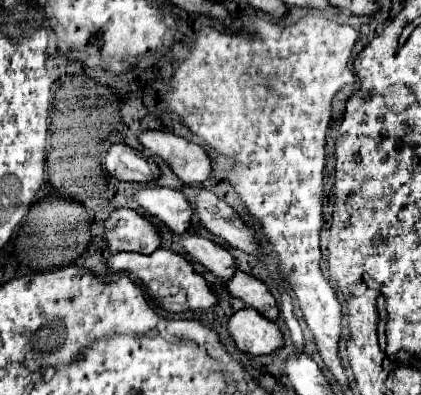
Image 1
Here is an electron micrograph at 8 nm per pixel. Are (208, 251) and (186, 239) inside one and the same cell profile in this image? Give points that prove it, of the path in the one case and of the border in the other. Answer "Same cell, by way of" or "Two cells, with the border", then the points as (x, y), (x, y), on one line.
Same cell, by way of (199, 243)

